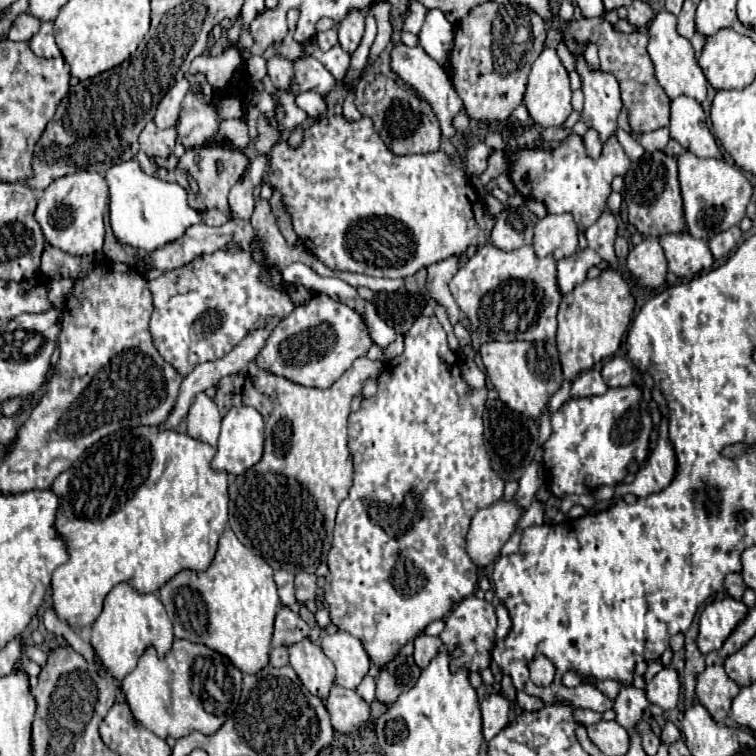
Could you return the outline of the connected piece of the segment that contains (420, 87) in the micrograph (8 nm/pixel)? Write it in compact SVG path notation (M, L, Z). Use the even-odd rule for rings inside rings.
M396 44L394 50L392 50L392 70L406 82L410 84L422 98L428 100L428 104L434 108L436 116L438 116L438 122L440 122L440 128L442 128L442 136L444 138L454 138L458 132L454 128L454 116L462 110L462 100L460 96L456 94L454 86L452 86L452 80L448 76L448 72L434 60L430 58L420 46L416 48L406 48L404 44Z

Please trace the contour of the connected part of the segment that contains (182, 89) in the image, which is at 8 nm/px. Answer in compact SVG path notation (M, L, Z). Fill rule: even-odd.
M182 78L178 80L168 92L166 96L160 100L158 104L158 110L156 110L156 116L154 116L154 124L158 128L170 128L178 122L178 116L180 116L180 108L182 108L182 100L184 96L192 92L192 84L188 78Z

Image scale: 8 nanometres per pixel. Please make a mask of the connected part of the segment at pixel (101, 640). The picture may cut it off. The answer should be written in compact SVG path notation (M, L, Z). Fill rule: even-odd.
M118 584L116 588L112 588L112 592L104 600L102 614L92 624L94 652L116 680L124 680L124 676L134 670L138 658L144 654L146 648L154 646L158 658L164 658L170 652L172 642L174 630L162 602L154 594L134 592L128 584Z

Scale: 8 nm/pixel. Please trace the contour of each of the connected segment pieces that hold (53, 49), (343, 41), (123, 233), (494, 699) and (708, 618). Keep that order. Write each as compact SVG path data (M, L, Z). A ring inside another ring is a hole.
M42 22L38 34L34 34L30 38L28 44L30 44L30 48L32 48L32 52L36 56L44 56L44 58L56 58L56 56L60 56L60 50L58 50L58 46L54 42L52 30L54 30L52 22Z
M350 10L346 14L346 18L340 22L338 26L338 32L340 32L340 46L346 50L346 52L354 52L360 44L360 38L364 34L364 12L362 10Z
M138 160L116 164L106 172L110 188L110 226L114 238L128 248L154 252L170 242L180 240L192 224L202 222L201 213L190 208L188 194L180 184L148 176L140 170Z
M490 694L488 698L482 700L480 710L482 710L482 734L486 742L490 742L502 728L508 726L510 708L502 694Z
M730 596L708 604L700 614L700 634L696 640L700 652L708 654L720 650L724 640L746 618L746 614L748 608L744 606L744 602L738 602Z

